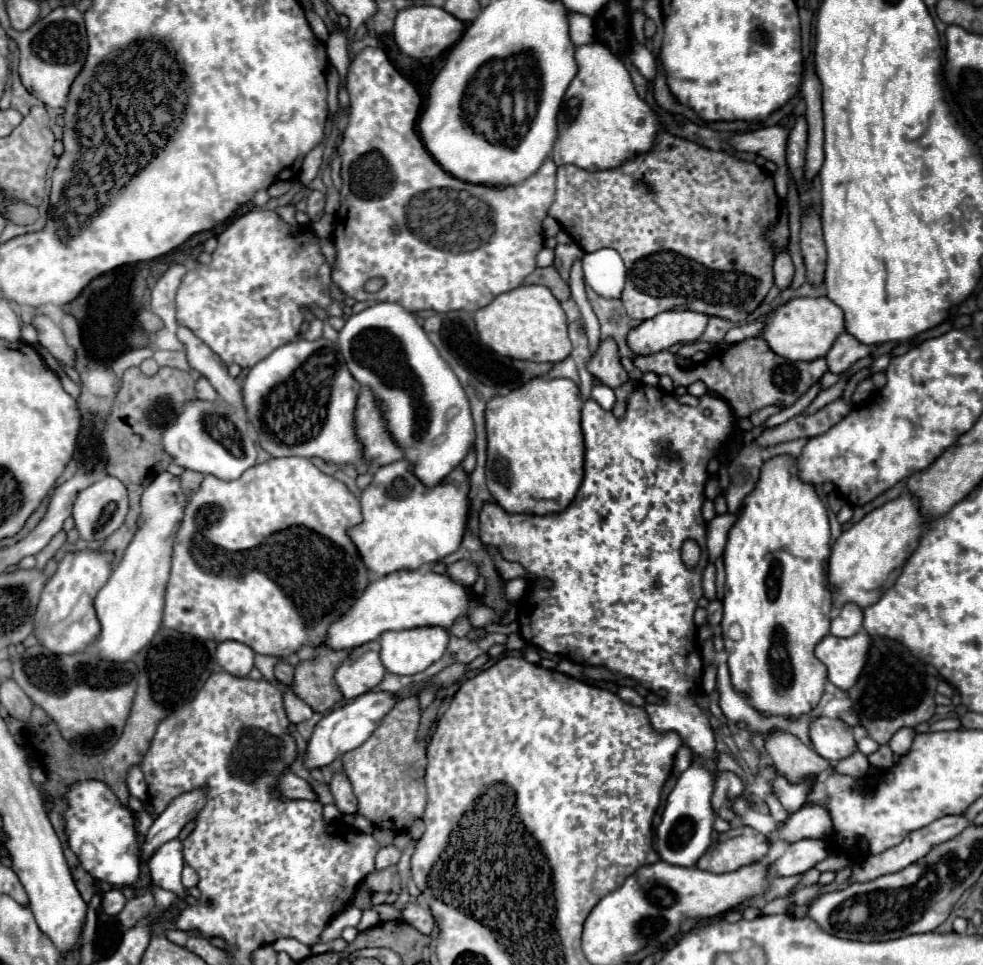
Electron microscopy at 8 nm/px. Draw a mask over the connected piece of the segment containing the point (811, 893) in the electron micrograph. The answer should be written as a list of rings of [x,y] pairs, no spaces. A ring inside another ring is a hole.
[[[816,883],[816,885],[810,885],[810,887],[802,887],[802,889],[798,889],[798,891],[790,897],[792,905],[804,905],[804,903],[810,903],[810,901],[818,895],[818,889],[820,889],[818,883]]]

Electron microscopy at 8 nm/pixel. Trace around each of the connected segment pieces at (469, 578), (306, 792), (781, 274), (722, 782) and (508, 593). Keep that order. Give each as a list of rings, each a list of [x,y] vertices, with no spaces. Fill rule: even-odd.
[[[456,561],[446,567],[446,575],[464,587],[472,587],[478,579],[478,567],[470,561]]]
[[[282,773],[278,777],[276,791],[282,797],[288,797],[288,799],[316,799],[312,787],[304,779],[300,779],[300,777],[292,775],[292,773]]]
[[[782,249],[774,255],[774,283],[784,289],[790,285],[794,277],[794,265],[792,265],[792,257],[788,253],[788,249]]]
[[[718,773],[716,775],[716,785],[714,785],[714,795],[712,795],[712,807],[714,811],[726,819],[726,821],[736,821],[736,813],[732,811],[732,801],[736,797],[744,795],[744,785],[734,773]]]
[[[512,579],[512,581],[506,583],[504,597],[508,601],[518,601],[526,593],[526,589],[528,589],[528,581],[524,581],[524,579]]]

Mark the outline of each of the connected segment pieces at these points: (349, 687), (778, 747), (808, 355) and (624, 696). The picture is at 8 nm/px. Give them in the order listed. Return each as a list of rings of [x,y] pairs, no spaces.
[[[370,641],[350,651],[350,661],[344,661],[336,669],[336,683],[342,695],[350,701],[382,683],[386,669],[380,661],[380,643]]]
[[[768,733],[766,753],[772,759],[774,771],[792,783],[830,769],[830,763],[824,757],[814,753],[792,733]]]
[[[794,297],[768,315],[760,337],[768,341],[768,347],[784,359],[812,361],[816,357],[824,357],[842,331],[844,313],[828,297]]]
[[[620,687],[618,697],[620,697],[622,701],[630,703],[630,705],[638,705],[638,707],[644,707],[644,705],[646,705],[644,697],[640,697],[640,695],[638,695],[634,689],[630,689],[630,687]]]

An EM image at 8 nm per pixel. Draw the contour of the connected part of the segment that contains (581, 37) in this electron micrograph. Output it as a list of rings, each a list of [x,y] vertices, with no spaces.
[[[568,13],[570,23],[570,39],[574,45],[586,45],[594,41],[594,21],[580,13]]]

